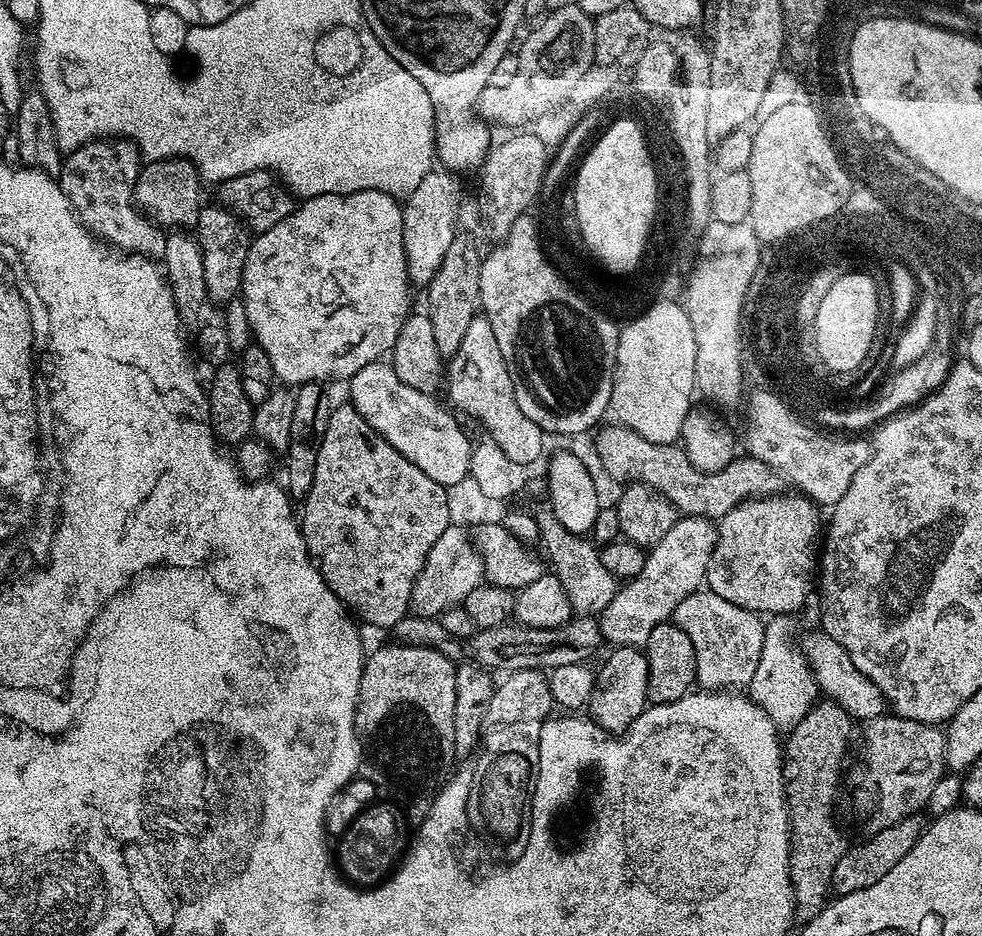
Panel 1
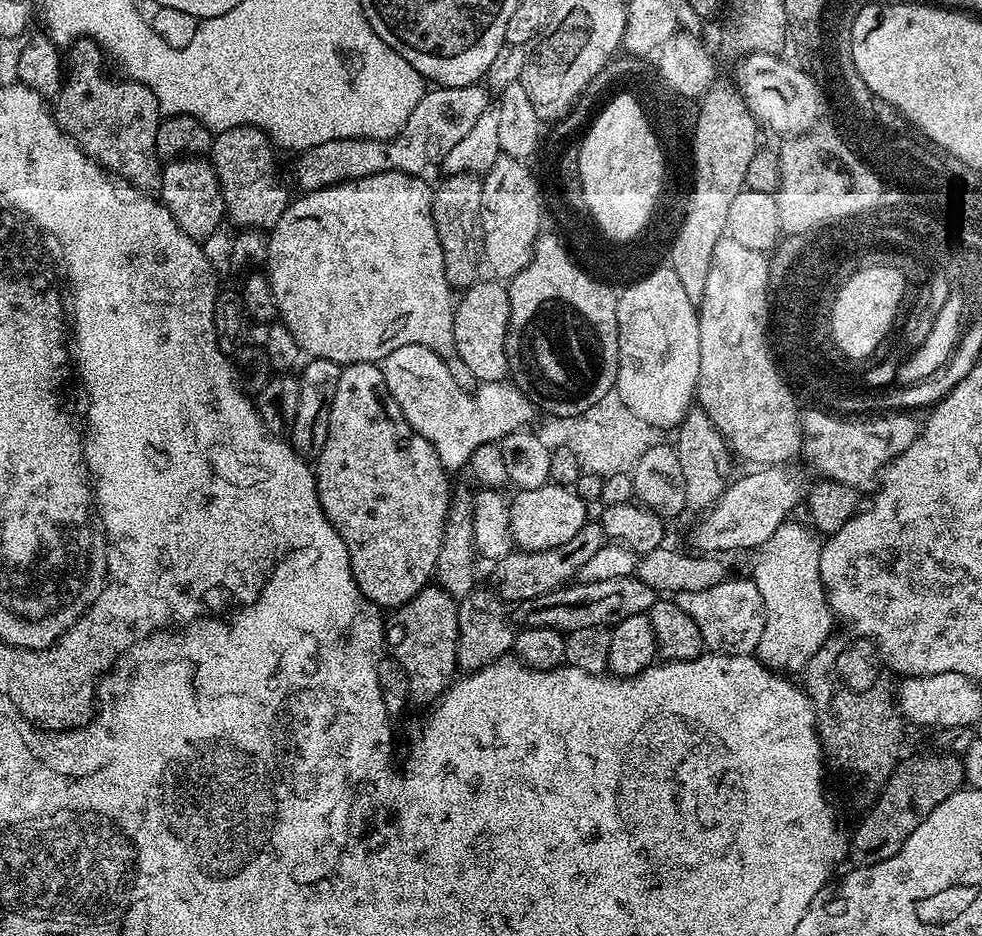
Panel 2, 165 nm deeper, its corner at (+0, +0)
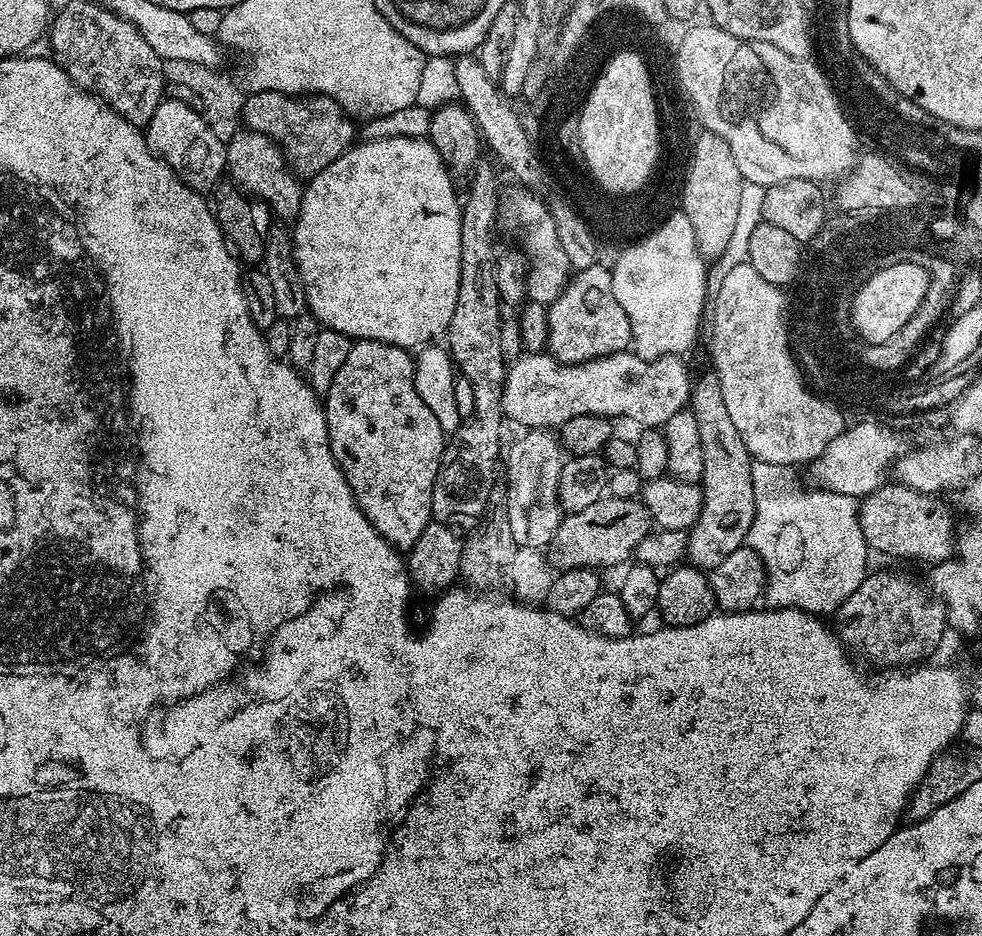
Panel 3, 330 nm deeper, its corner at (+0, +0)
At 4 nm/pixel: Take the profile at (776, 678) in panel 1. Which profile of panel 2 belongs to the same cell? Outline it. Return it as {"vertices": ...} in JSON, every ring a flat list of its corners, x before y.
{"vertices":[[785,522,766,543,760,545,750,572,751,579,758,586,758,594,762,594,766,610,766,630,762,630,762,642,758,642,755,655,765,666,781,674,796,674,807,668,810,658,818,654,820,647,834,632,832,607,828,605,820,577,821,537,811,527,803,528,800,524,792,523]]}

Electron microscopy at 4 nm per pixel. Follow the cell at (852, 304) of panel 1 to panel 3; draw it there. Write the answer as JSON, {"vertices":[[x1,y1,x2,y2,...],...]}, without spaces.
{"vertices":[[904,264,904,268,887,268,876,276,876,280,872,280,872,284,867,285,868,288,863,288,864,292,858,292,851,300,851,325,863,343,877,344,886,342,890,334,902,330,910,314,918,310,922,296,926,294,928,275,926,270,908,268,908,264]]}

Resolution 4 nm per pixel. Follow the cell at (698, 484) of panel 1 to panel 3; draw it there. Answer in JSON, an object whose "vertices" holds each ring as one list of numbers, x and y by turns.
{"vertices":[[886,482,858,504,862,538,873,553,897,556,900,560,926,560,928,564,951,559,958,535,947,506,935,495,919,492,899,482]]}

